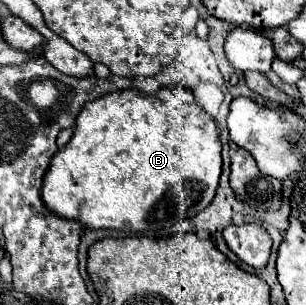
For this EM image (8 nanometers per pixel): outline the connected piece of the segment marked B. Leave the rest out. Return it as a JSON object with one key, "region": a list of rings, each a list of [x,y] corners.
{"region":[[[177,85],[177,87],[159,87],[155,95],[145,95],[137,89],[123,89],[123,91],[113,91],[107,95],[101,95],[99,99],[87,103],[83,111],[77,117],[77,127],[71,137],[71,141],[57,151],[57,155],[51,159],[51,167],[45,175],[43,181],[43,201],[47,209],[53,213],[59,213],[59,217],[75,219],[83,227],[89,229],[117,229],[117,231],[127,231],[127,233],[143,233],[143,231],[155,231],[155,229],[167,229],[175,225],[181,219],[191,219],[195,213],[203,211],[215,197],[217,185],[219,185],[219,175],[221,175],[221,141],[219,141],[219,129],[217,121],[195,103],[195,95],[189,87]]]}

